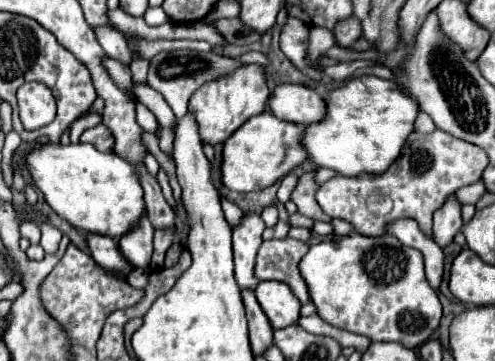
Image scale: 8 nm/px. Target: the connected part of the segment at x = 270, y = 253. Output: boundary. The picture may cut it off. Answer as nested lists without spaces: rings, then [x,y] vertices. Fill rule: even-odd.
[[[292,237],[262,241],[260,253],[256,257],[256,279],[282,281],[292,289],[300,303],[308,303],[310,301],[308,287],[304,285],[304,279],[300,277],[298,271],[298,263],[306,251],[308,245]]]

